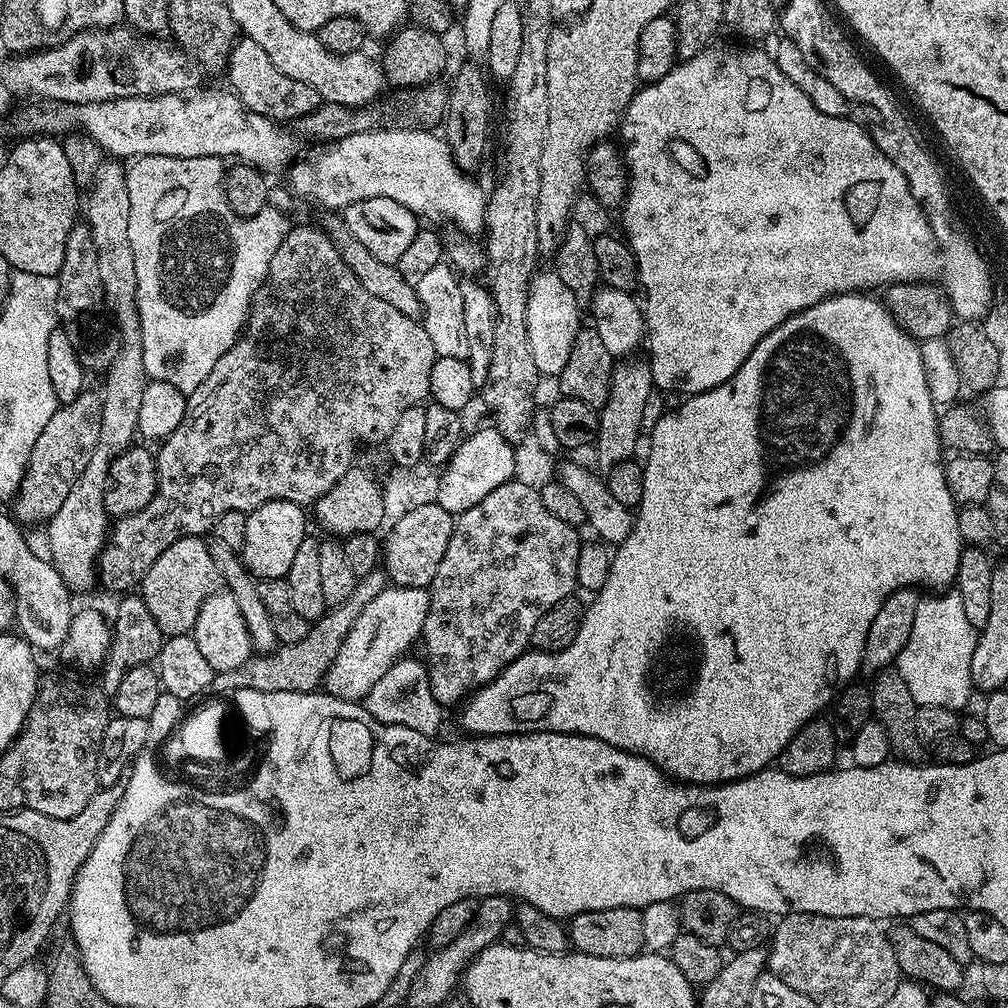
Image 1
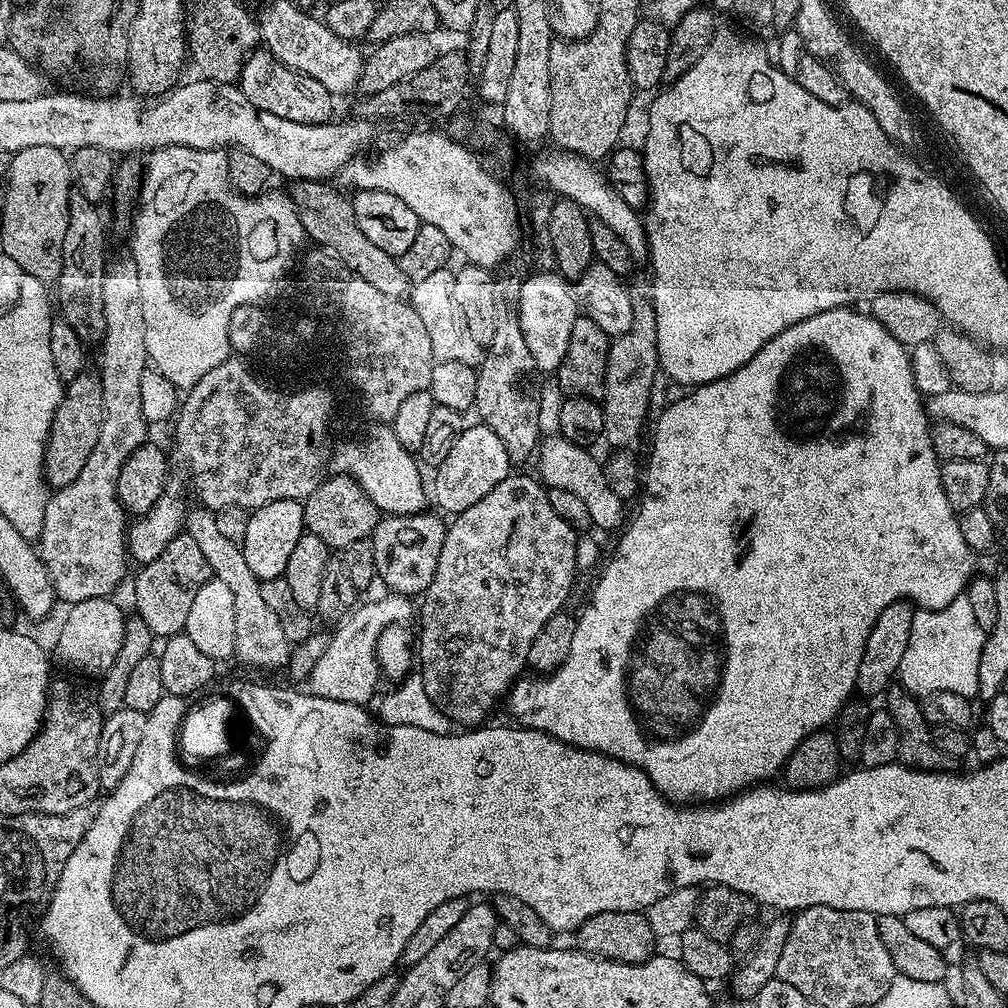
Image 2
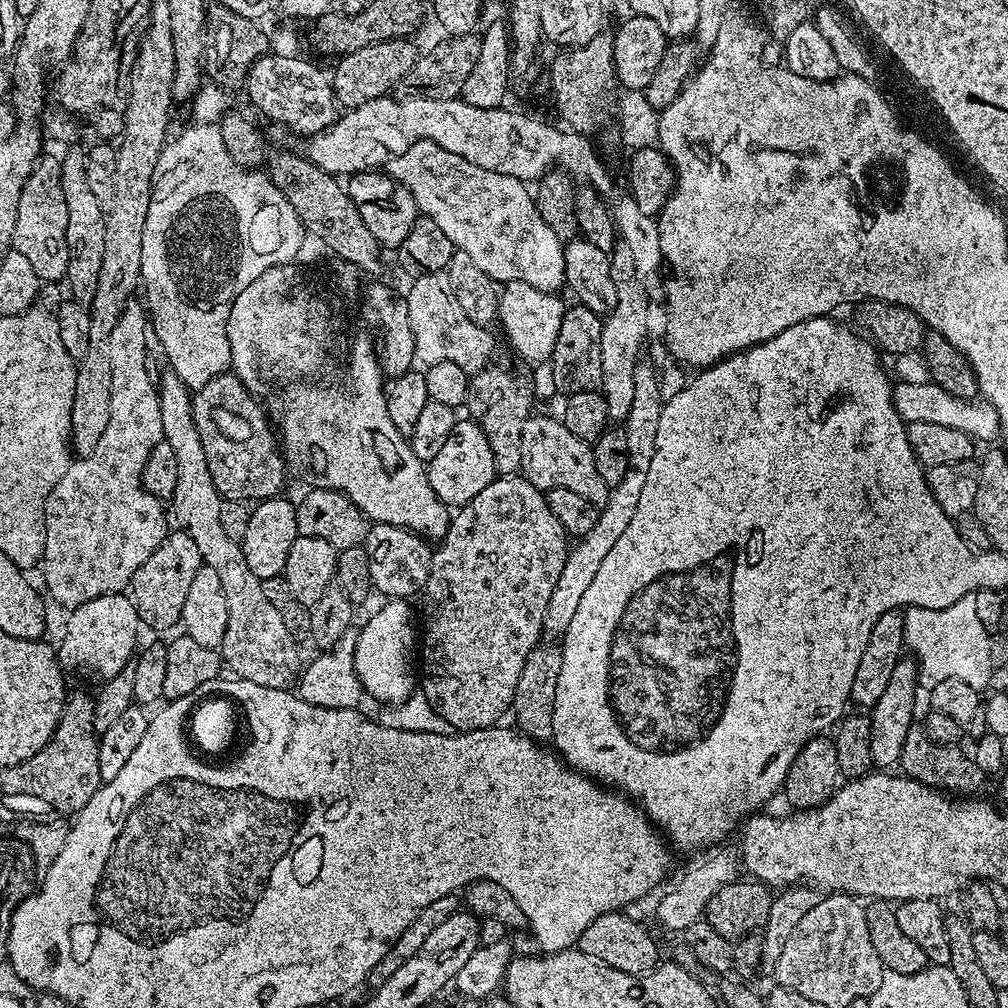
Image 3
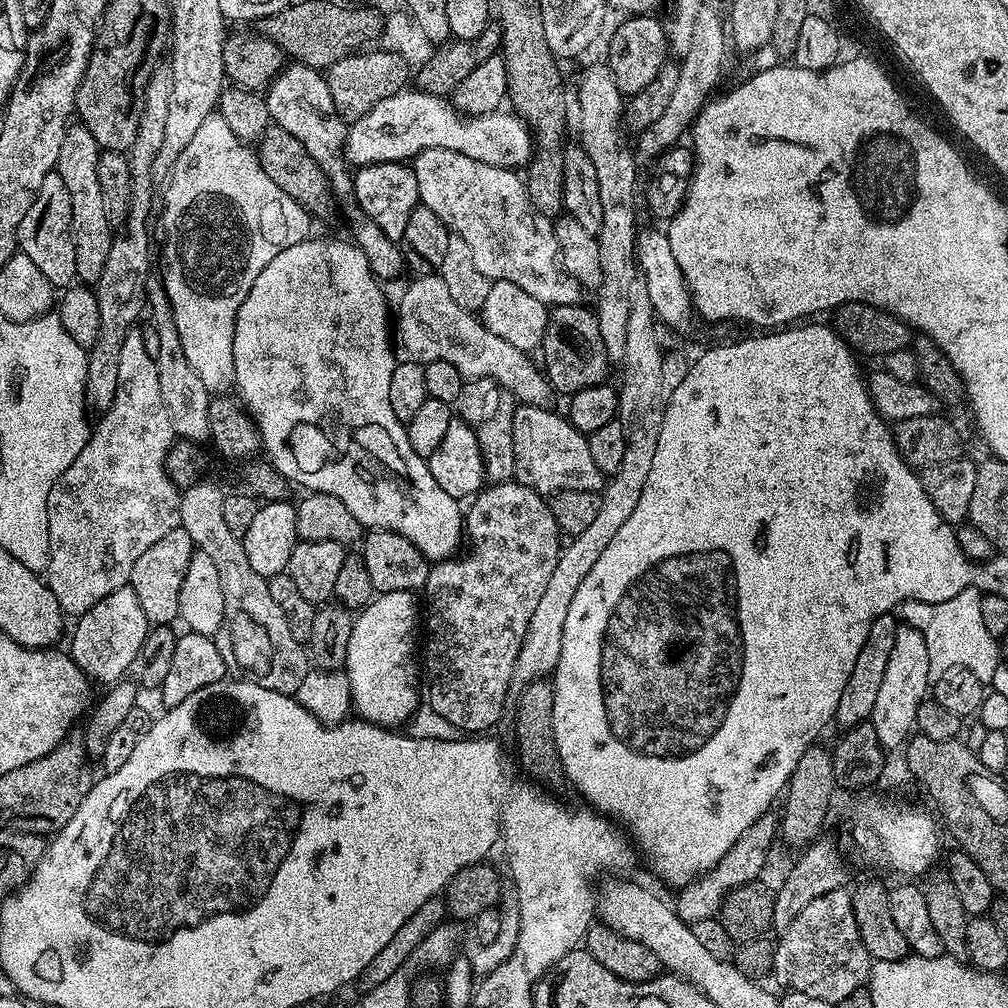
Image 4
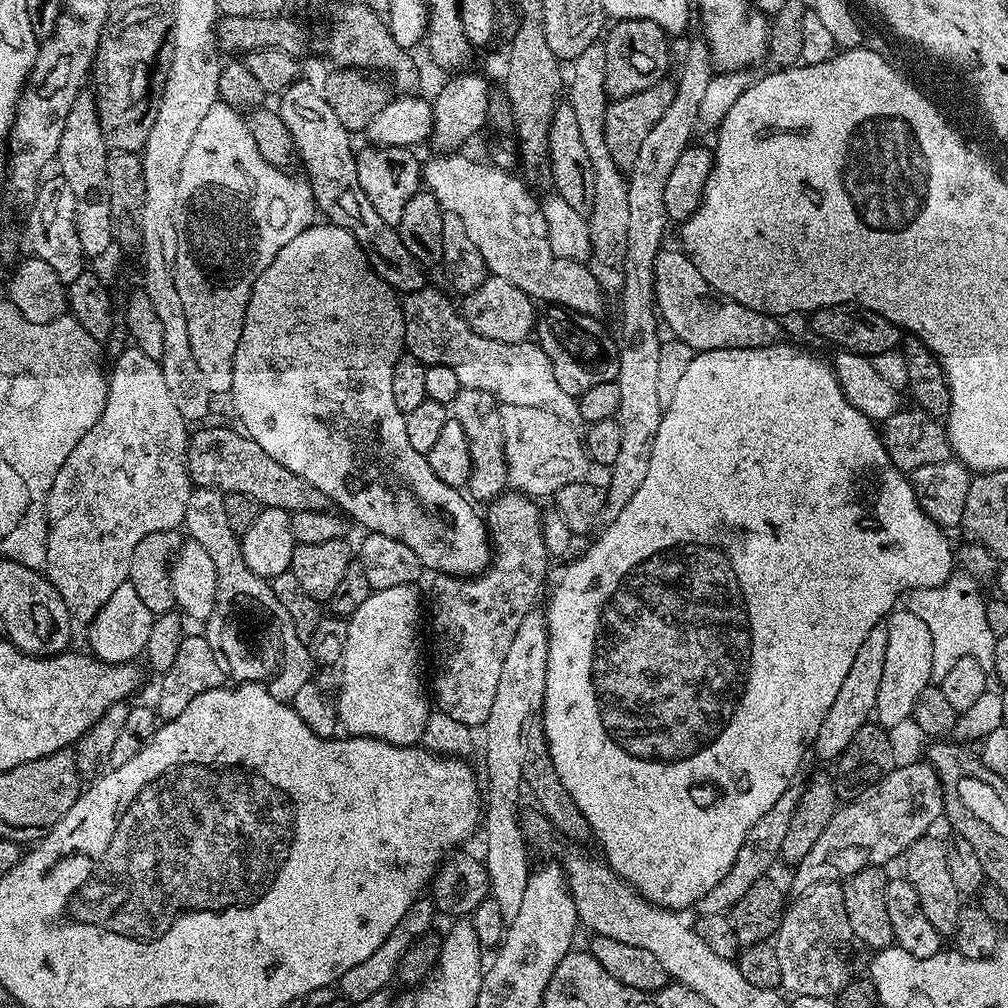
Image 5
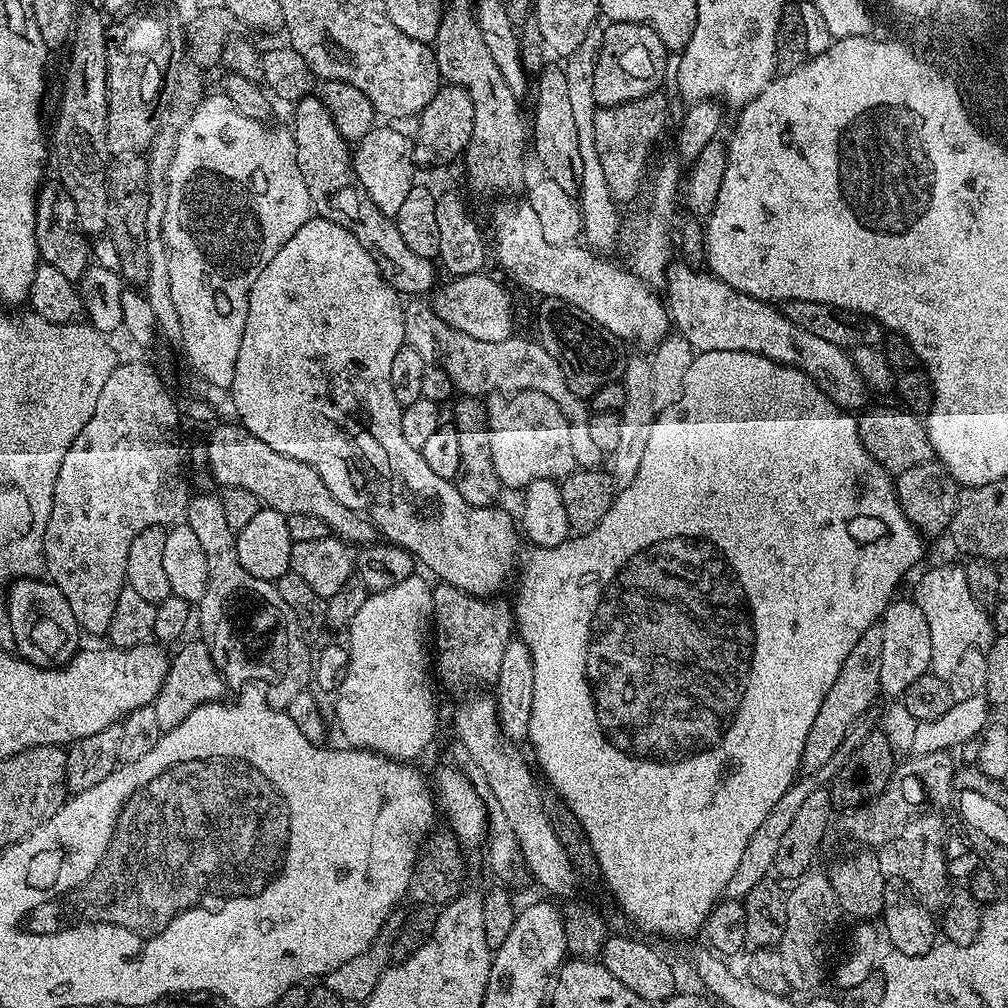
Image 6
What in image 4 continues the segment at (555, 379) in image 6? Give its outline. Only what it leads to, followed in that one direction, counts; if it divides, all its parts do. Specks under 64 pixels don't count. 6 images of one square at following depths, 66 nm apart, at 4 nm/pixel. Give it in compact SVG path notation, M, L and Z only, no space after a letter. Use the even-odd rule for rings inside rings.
M439 274L431 276L416 276L408 284L408 289L400 296L400 309L394 312L394 328L398 333L398 344L405 348L407 355L415 360L417 364L429 364L430 362L450 362L458 374L462 374L468 380L481 380L490 378L498 382L501 388L507 389L513 397L519 398L524 404L535 404L544 406L549 403L548 392L550 385L548 377L542 371L541 365L532 361L529 353L518 350L518 346L510 346L498 334L490 334L483 320L477 318L473 313L467 312L454 297L450 295L446 282L442 282Z

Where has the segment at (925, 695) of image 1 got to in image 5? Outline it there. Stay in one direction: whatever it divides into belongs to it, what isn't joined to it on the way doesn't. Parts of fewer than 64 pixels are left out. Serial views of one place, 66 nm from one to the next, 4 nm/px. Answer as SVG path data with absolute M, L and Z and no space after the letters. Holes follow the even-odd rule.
M962 570L953 571L946 582L933 588L913 588L907 593L907 611L913 612L930 628L933 638L933 670L942 674L958 658L974 658L986 670L993 667L997 636L986 622L986 600L980 597L978 582Z

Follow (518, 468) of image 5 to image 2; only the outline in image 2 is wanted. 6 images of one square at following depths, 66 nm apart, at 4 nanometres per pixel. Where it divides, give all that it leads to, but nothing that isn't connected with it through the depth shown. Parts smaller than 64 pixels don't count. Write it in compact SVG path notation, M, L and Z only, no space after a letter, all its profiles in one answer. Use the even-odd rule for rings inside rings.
M554 434L539 445L538 460L540 456L540 476L545 480L548 488L561 488L570 490L570 494L578 494L582 502L590 510L590 518L595 527L616 528L621 527L620 519L624 516L625 501L614 494L614 490L608 481L608 475L604 472L603 463L595 460L584 444L576 444L573 440L566 439L561 434ZM620 524L620 525L619 525Z

